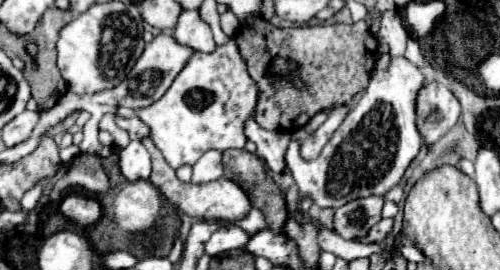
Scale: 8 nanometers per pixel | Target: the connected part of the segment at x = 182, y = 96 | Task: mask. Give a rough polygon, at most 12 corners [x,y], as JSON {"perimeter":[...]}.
{"perimeter":[[235,36],[137,116],[169,166],[243,148],[257,82]]}

